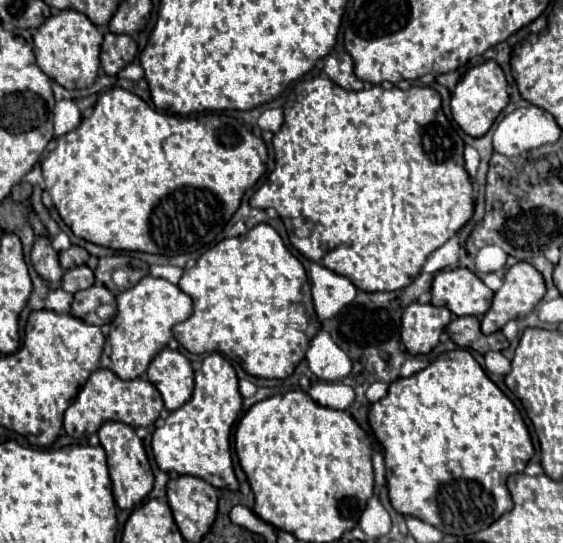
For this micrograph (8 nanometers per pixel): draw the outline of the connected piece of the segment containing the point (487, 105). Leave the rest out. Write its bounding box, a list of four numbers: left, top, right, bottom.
[452,61,508,137]

